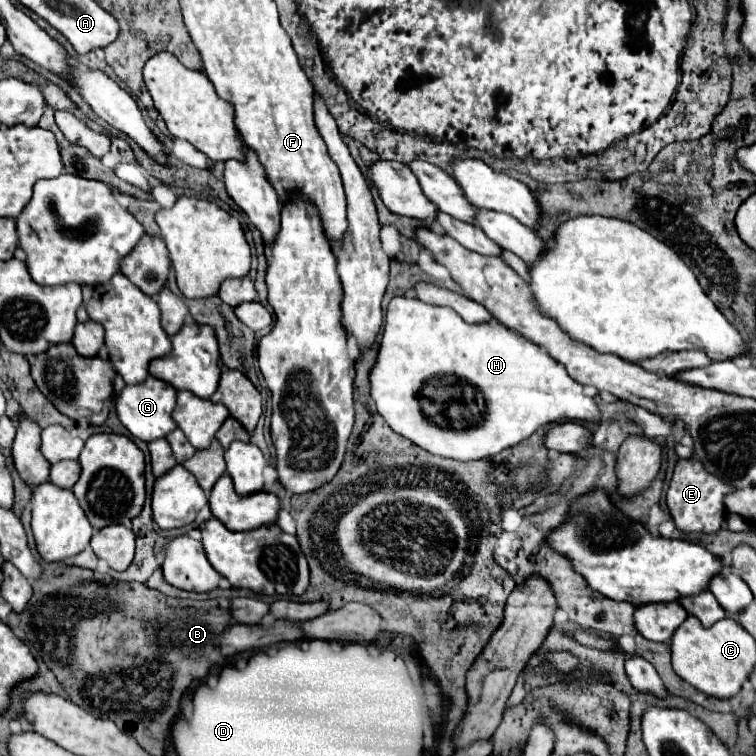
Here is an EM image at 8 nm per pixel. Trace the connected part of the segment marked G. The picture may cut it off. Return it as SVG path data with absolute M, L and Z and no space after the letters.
M152 375L146 377L146 381L138 385L126 385L122 393L116 399L116 413L120 423L136 437L142 441L154 441L160 437L166 437L176 429L176 423L172 419L172 409L176 405L176 389L168 385L166 381L154 379Z

